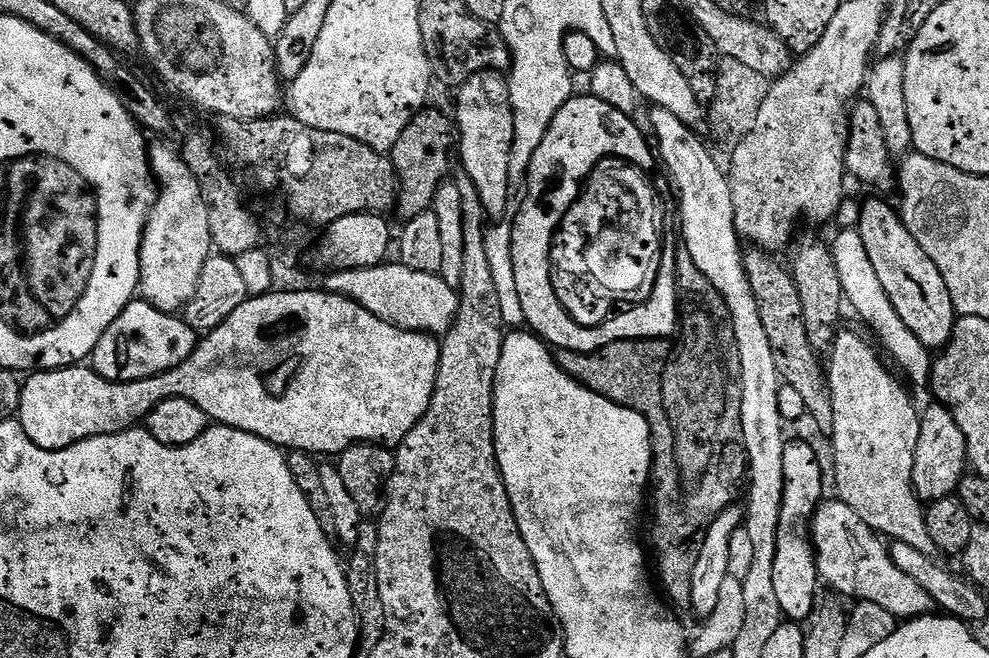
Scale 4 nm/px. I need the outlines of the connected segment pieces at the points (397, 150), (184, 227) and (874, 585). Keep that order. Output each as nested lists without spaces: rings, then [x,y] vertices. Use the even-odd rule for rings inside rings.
[[[433,106],[425,107],[402,130],[402,138],[393,146],[390,159],[396,174],[400,178],[400,194],[398,197],[398,212],[404,215],[405,221],[413,220],[418,214],[429,211],[434,202],[434,194],[449,179],[448,147],[454,144],[454,120],[451,115],[439,112]]]
[[[156,142],[150,148],[152,174],[158,191],[156,205],[148,214],[148,225],[140,243],[139,295],[160,312],[179,313],[194,298],[202,270],[213,255],[210,218],[202,190],[188,169],[183,155],[168,142]]]
[[[839,498],[830,500],[821,503],[820,509],[812,517],[810,529],[819,579],[823,583],[825,580],[834,591],[841,592],[841,594],[836,593],[841,597],[853,596],[853,601],[865,600],[872,602],[874,606],[882,606],[882,610],[888,610],[900,622],[929,615],[934,608],[930,594],[926,590],[922,590],[922,586],[918,586],[918,582],[914,582],[914,578],[910,578],[910,574],[905,574],[903,570],[898,570],[898,566],[894,566],[889,545],[870,526],[866,526],[866,522],[862,522],[862,518],[858,518],[858,514],[854,514],[854,510],[850,510],[850,506],[846,506]]]

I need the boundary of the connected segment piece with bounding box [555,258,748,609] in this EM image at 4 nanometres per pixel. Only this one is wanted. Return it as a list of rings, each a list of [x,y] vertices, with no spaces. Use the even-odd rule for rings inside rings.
[[[684,258],[679,261],[678,271],[676,274],[676,285],[680,291],[681,305],[696,304],[692,308],[692,312],[696,316],[692,316],[688,320],[688,341],[685,342],[684,348],[679,348],[672,338],[663,340],[619,340],[605,348],[599,348],[596,352],[571,352],[570,350],[559,350],[555,353],[558,366],[562,366],[562,370],[566,370],[566,374],[570,374],[573,379],[580,384],[584,384],[590,390],[594,390],[598,394],[602,394],[606,398],[613,400],[615,404],[626,406],[630,410],[638,410],[638,414],[642,414],[646,418],[646,422],[650,422],[650,434],[652,435],[652,478],[650,481],[650,512],[652,508],[652,520],[656,525],[652,528],[652,544],[656,547],[656,560],[654,556],[654,568],[660,571],[660,580],[664,583],[664,588],[668,592],[672,592],[672,604],[676,608],[691,609],[694,604],[692,594],[692,579],[694,578],[694,566],[698,566],[698,554],[702,550],[702,542],[704,536],[710,530],[710,526],[714,526],[714,522],[718,518],[718,514],[722,514],[727,508],[733,507],[737,503],[736,495],[741,495],[742,485],[748,476],[748,455],[744,449],[744,435],[742,434],[742,386],[740,385],[740,359],[736,356],[734,341],[732,338],[732,329],[730,324],[730,310],[724,304],[724,299],[718,294],[718,290],[714,290],[714,286],[710,286],[710,282],[702,274],[702,270],[698,270],[698,266],[694,266],[691,260]],[[720,351],[720,356],[695,356],[692,352],[716,352]]]

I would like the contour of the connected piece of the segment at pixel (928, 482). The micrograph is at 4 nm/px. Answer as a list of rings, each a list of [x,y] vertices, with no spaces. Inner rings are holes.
[[[932,402],[928,409],[919,413],[921,422],[921,434],[918,437],[917,456],[914,458],[914,470],[912,471],[912,484],[916,488],[916,495],[921,501],[931,502],[941,500],[953,495],[959,489],[961,480],[966,475],[969,467],[967,440],[955,421],[954,414],[943,404]]]

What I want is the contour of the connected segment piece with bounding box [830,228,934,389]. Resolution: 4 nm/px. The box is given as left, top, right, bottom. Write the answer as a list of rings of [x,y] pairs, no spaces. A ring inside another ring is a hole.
[[[846,228],[835,234],[836,241],[831,241],[830,247],[834,266],[838,266],[838,282],[842,282],[847,307],[849,309],[852,307],[872,327],[889,354],[908,375],[907,383],[909,385],[912,383],[916,388],[927,389],[932,382],[933,353],[924,348],[922,342],[914,338],[906,322],[898,318],[898,310],[894,310],[894,302],[890,302],[890,294],[886,294],[882,281],[878,279],[878,273],[874,271],[874,265],[870,263],[870,254],[866,254],[866,245],[862,242],[859,231]]]

